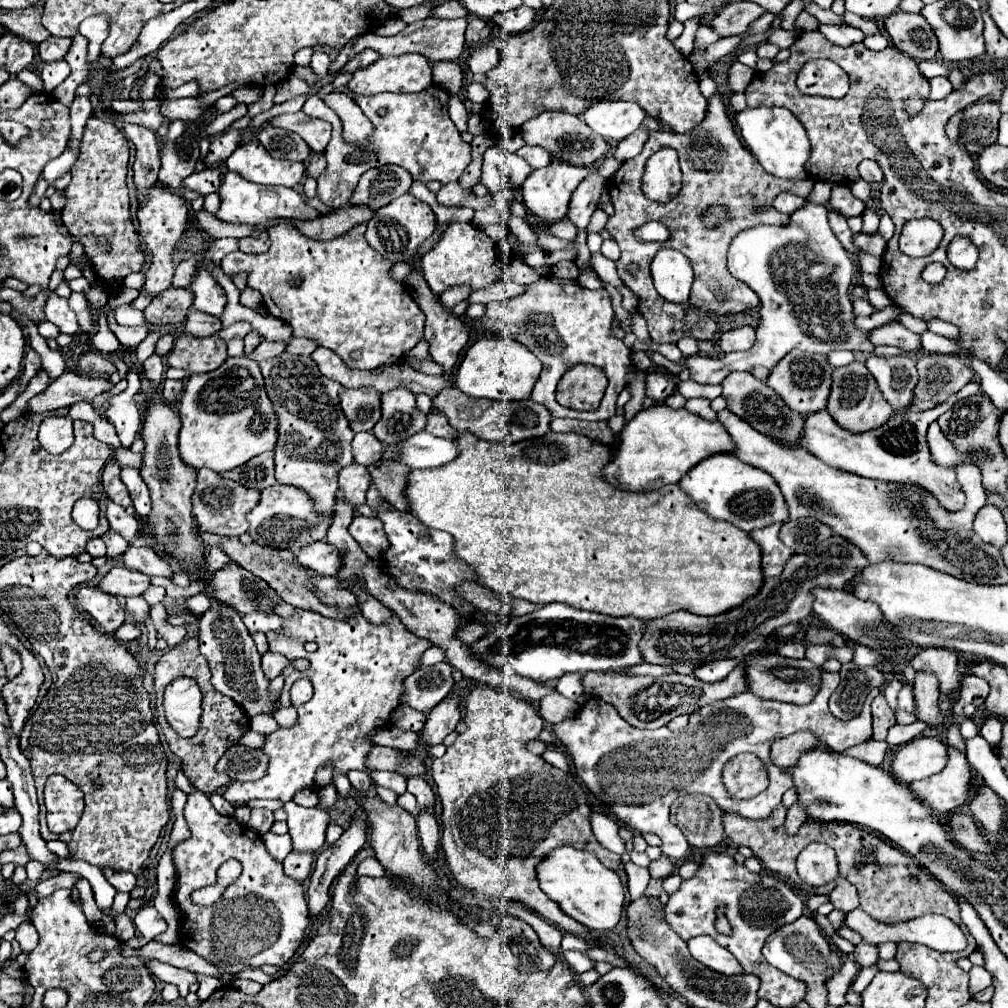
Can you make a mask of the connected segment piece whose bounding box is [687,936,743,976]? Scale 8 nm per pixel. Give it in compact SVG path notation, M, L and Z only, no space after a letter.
M697 936L687 944L689 944L691 956L701 964L705 964L707 968L725 976L743 974L743 966L737 962L737 958L729 950L719 946L711 936Z

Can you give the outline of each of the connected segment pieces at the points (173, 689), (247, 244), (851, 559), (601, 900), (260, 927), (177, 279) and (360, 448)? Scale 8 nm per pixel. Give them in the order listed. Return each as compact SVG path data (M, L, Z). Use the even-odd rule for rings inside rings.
M177 678L165 690L165 716L171 728L179 732L183 738L191 738L197 734L201 720L201 692L197 682L191 678Z
M261 232L259 238L241 238L239 250L245 254L263 254L269 250L269 236L267 232Z
M831 536L829 540L825 540L825 544L819 544L813 552L809 554L795 554L787 564L785 570L775 576L775 578L767 578L763 588L759 590L757 596L753 596L751 600L747 600L743 606L733 608L731 612L719 614L719 616L697 616L697 614L689 614L689 612L673 612L667 614L663 618L655 618L649 620L649 626L645 628L645 634L639 642L641 654L645 656L645 662L651 664L661 664L661 666L671 666L675 672L679 674L691 674L693 668L697 668L699 664L707 662L707 660L719 660L719 658L745 658L757 650L763 648L763 640L767 636L771 636L773 632L777 632L777 628L787 626L787 624L797 624L803 618L807 618L811 614L811 604L813 604L813 594L811 590L821 586L821 588L845 588L869 562L865 560L865 556L861 556L859 548L853 548L853 544L849 544L847 540L841 540L841 536Z
M573 846L553 848L537 864L537 880L539 888L579 924L593 930L611 930L617 926L625 900L623 884L617 872L605 868L593 852L577 850Z
M195 790L193 794L187 796L187 804L185 804L185 820L191 828L191 838L181 842L175 850L173 850L173 862L177 868L177 904L181 908L183 914L183 922L181 922L181 930L179 930L179 942L183 948L193 950L195 954L199 954L201 958L209 960L211 964L215 964L221 970L219 980L225 984L231 984L239 972L247 970L247 968L261 968L265 964L275 964L275 966L283 966L289 962L289 958L295 954L295 950L299 948L303 936L305 936L305 928L309 924L309 912L307 912L307 902L305 902L305 892L303 886L299 882L295 882L293 878L285 876L283 872L283 864L277 860L273 860L273 856L267 852L265 844L261 842L261 838L247 826L239 824L235 818L229 816L221 816L209 802L209 796ZM225 860L241 860L243 864L243 872L237 878L237 882L229 884L223 892L223 896L213 904L213 906L197 906L191 900L191 892L211 886L217 882L217 868L225 862Z
M193 256L189 260L183 260L177 270L175 270L175 276L173 276L173 286L177 288L189 288L193 278L195 278L195 272L197 272L197 264L199 260Z
M357 432L355 438L351 440L353 446L353 460L357 464L377 464L381 460L383 444L373 436L373 432Z

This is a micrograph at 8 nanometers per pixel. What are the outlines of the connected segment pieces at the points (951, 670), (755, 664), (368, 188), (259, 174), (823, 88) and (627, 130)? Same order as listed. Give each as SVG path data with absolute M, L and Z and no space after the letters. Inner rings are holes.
M925 648L913 660L913 668L933 670L939 680L940 694L953 698L960 691L961 674L958 672L959 654L945 648Z
M773 652L755 654L747 658L751 664L747 668L747 682L749 690L765 700L779 700L779 702L793 702L793 704L809 704L821 688L821 666L813 664L811 660L793 660Z
M385 166L385 168L371 168L365 172L349 198L351 206L367 206L373 212L387 206L401 194L409 192L411 188L411 174L405 168Z
M257 142L239 144L237 150L227 158L229 172L237 172L245 180L265 186L287 186L293 188L305 172L303 164L275 160Z
M809 60L797 76L797 88L803 94L843 98L849 90L849 78L843 68L829 60Z
M597 102L593 104L585 114L581 114L581 120L599 136L605 140L621 142L629 134L633 134L645 118L645 112L637 102Z

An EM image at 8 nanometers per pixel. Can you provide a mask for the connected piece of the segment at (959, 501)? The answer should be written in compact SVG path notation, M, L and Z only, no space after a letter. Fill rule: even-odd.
M969 382L965 384L957 394L953 394L943 403L933 410L925 412L903 412L903 414L893 414L881 428L853 434L843 430L833 416L827 410L815 412L813 416L807 416L805 420L805 432L803 432L803 446L815 454L819 460L823 460L829 466L837 466L845 472L853 472L863 478L873 478L881 482L895 482L895 484L915 484L929 494L937 498L937 502L949 510L961 510L965 504L965 494L955 478L955 472L951 468L943 468L933 462L929 446L927 446L927 430L933 420L937 420L941 414L951 409L956 402L981 392L979 382Z

